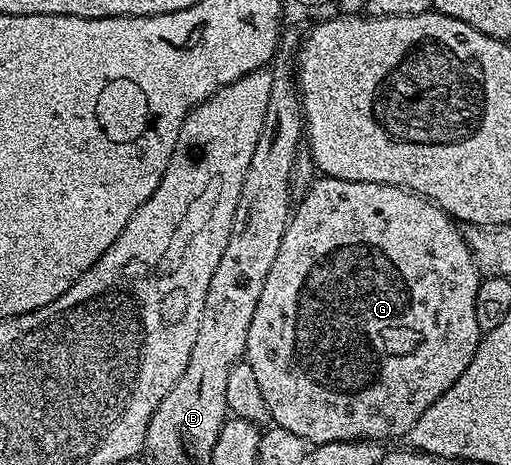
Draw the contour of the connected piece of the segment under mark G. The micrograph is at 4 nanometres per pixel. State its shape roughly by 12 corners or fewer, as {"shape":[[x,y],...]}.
{"shape":[[318,175],[244,354],[311,446],[405,438],[483,336],[463,230]]}

